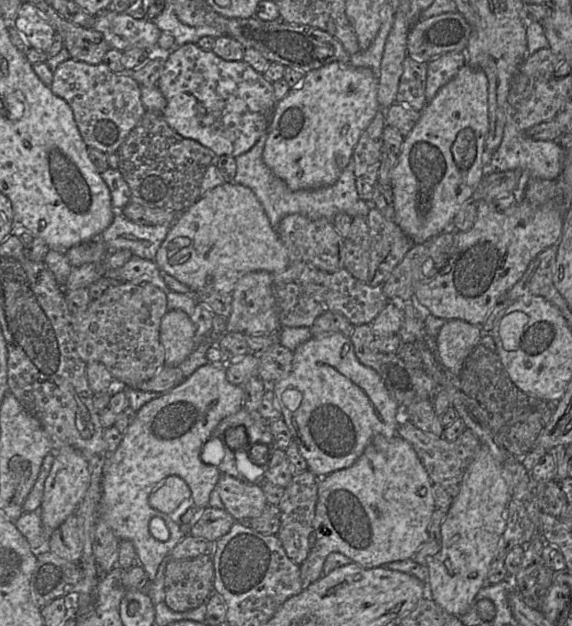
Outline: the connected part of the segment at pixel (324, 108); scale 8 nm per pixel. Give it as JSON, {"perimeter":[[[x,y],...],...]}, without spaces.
{"perimeter":[[[332,62],[305,74],[303,81],[277,102],[267,130],[263,161],[270,170],[293,190],[318,189],[333,185],[351,161],[354,148],[377,112],[378,78],[370,68]]]}

